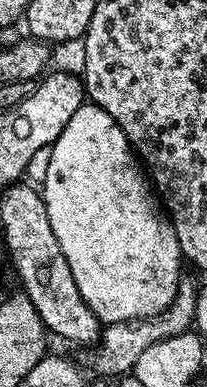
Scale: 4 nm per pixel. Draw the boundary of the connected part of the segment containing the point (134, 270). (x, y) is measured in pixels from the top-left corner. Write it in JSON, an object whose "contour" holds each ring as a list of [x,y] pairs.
{"contour":[[[85,102],[79,107],[77,114],[73,114],[73,118],[69,118],[69,126],[65,126],[65,130],[61,130],[61,134],[55,139],[55,143],[51,145],[50,149],[49,166],[51,172],[45,174],[41,185],[43,201],[49,210],[49,226],[53,226],[53,234],[57,234],[57,242],[61,242],[65,262],[69,262],[69,270],[73,270],[73,282],[77,282],[77,290],[81,294],[81,298],[85,298],[89,310],[93,310],[93,314],[97,314],[97,318],[104,325],[125,324],[133,320],[150,320],[152,316],[160,316],[175,300],[181,279],[179,267],[184,267],[185,261],[177,242],[175,228],[165,215],[164,209],[153,191],[153,185],[145,175],[131,144],[121,130],[121,126],[117,126],[117,122],[113,122],[109,113],[98,108],[96,104]]]}

